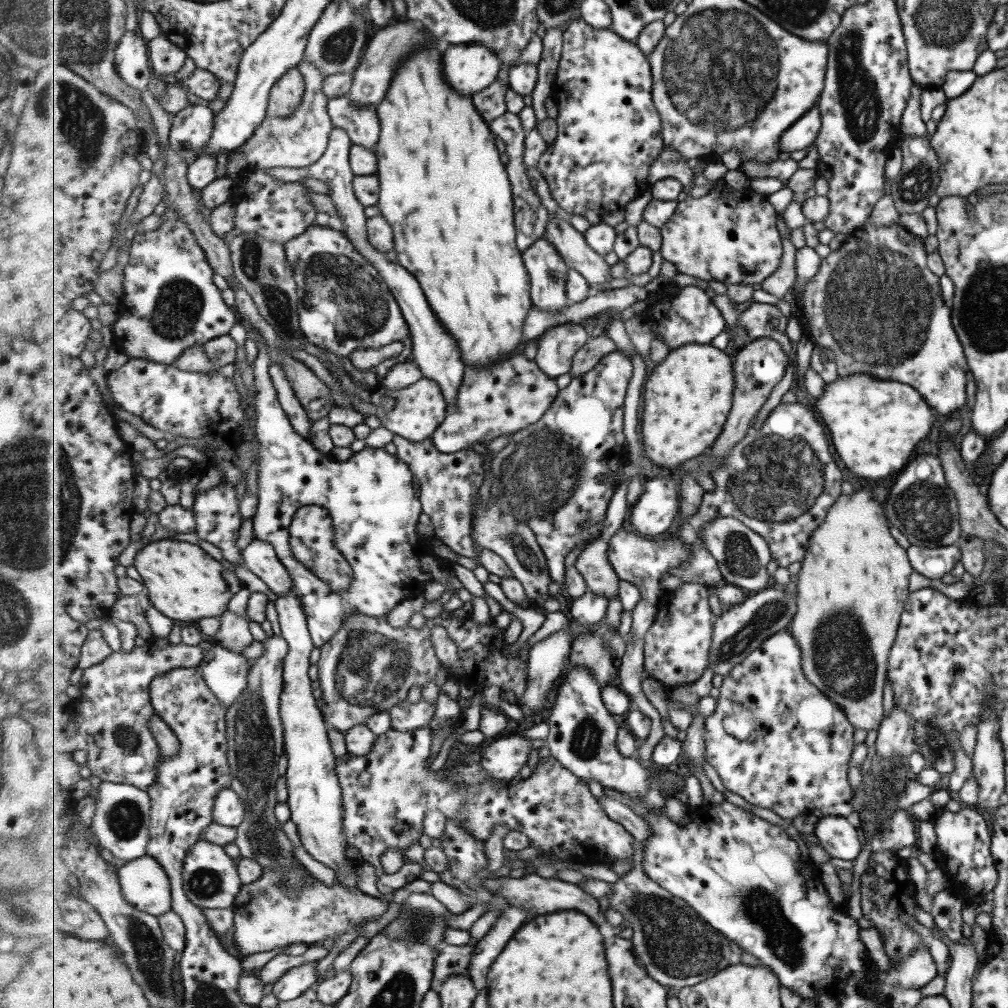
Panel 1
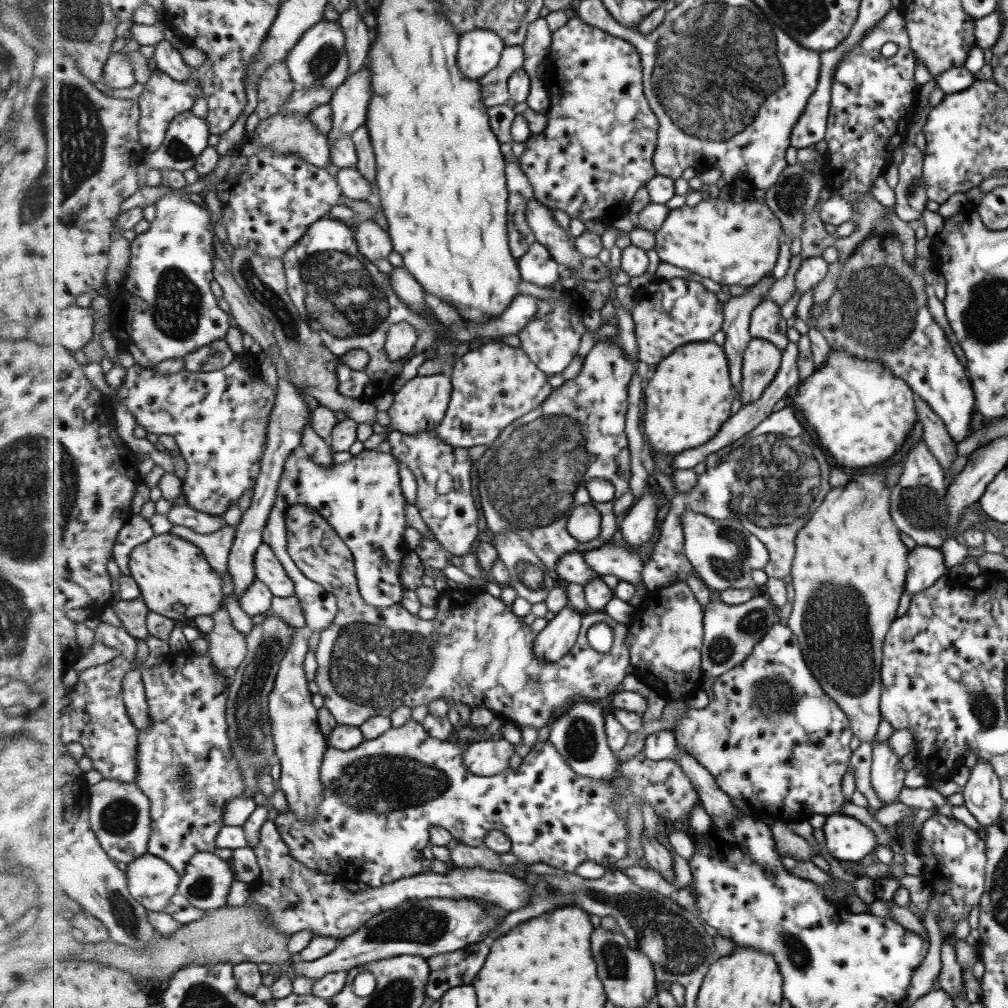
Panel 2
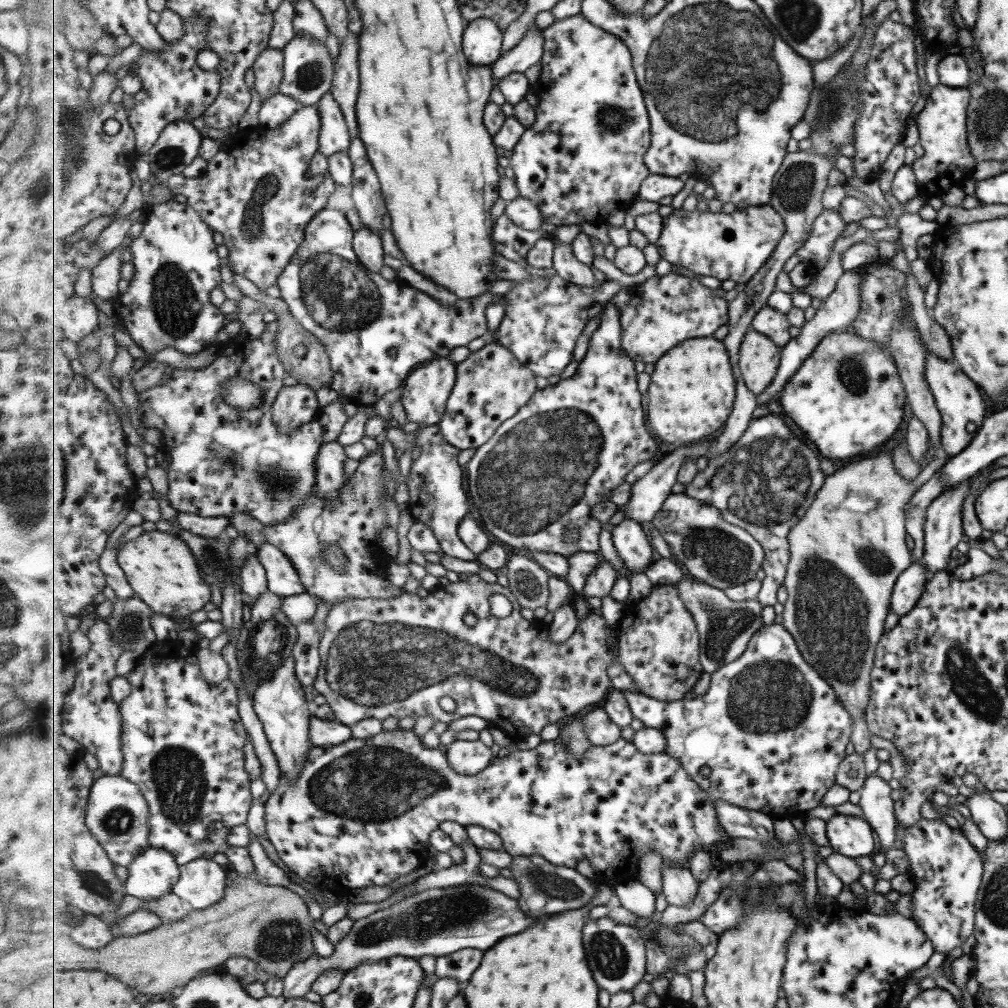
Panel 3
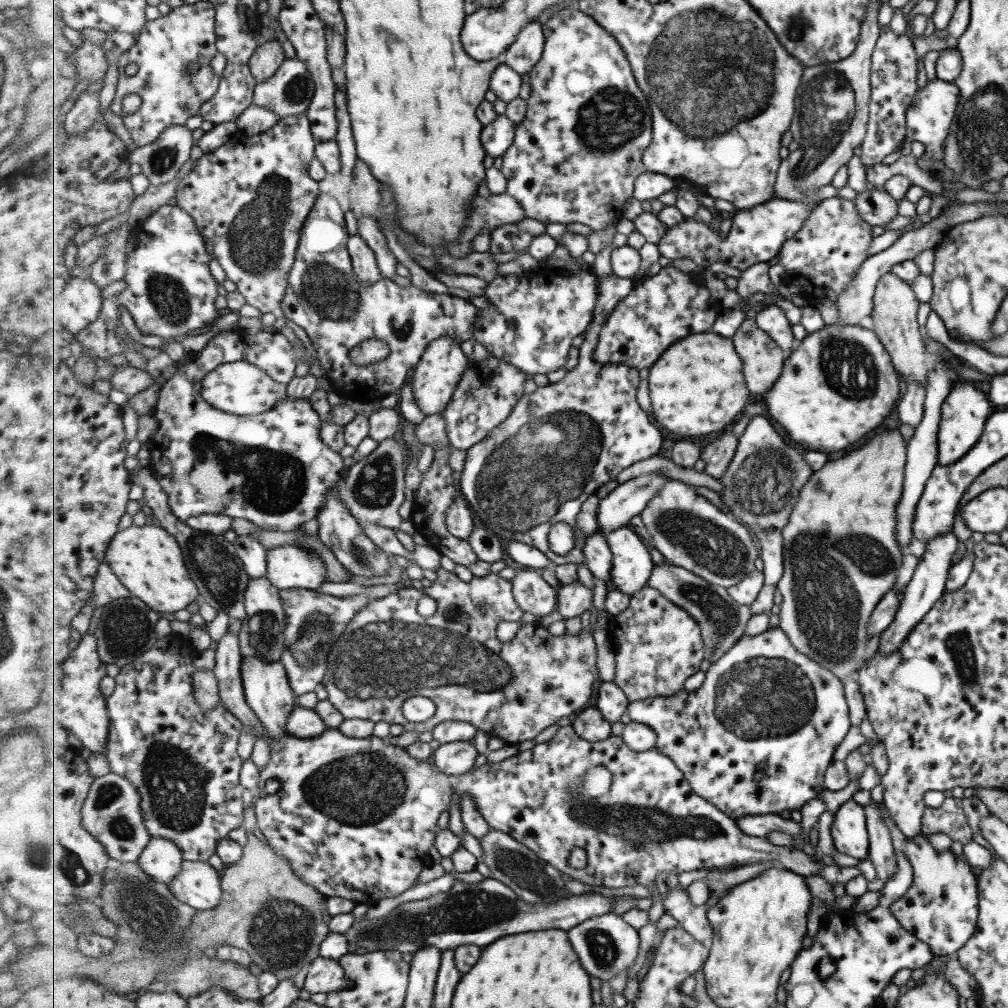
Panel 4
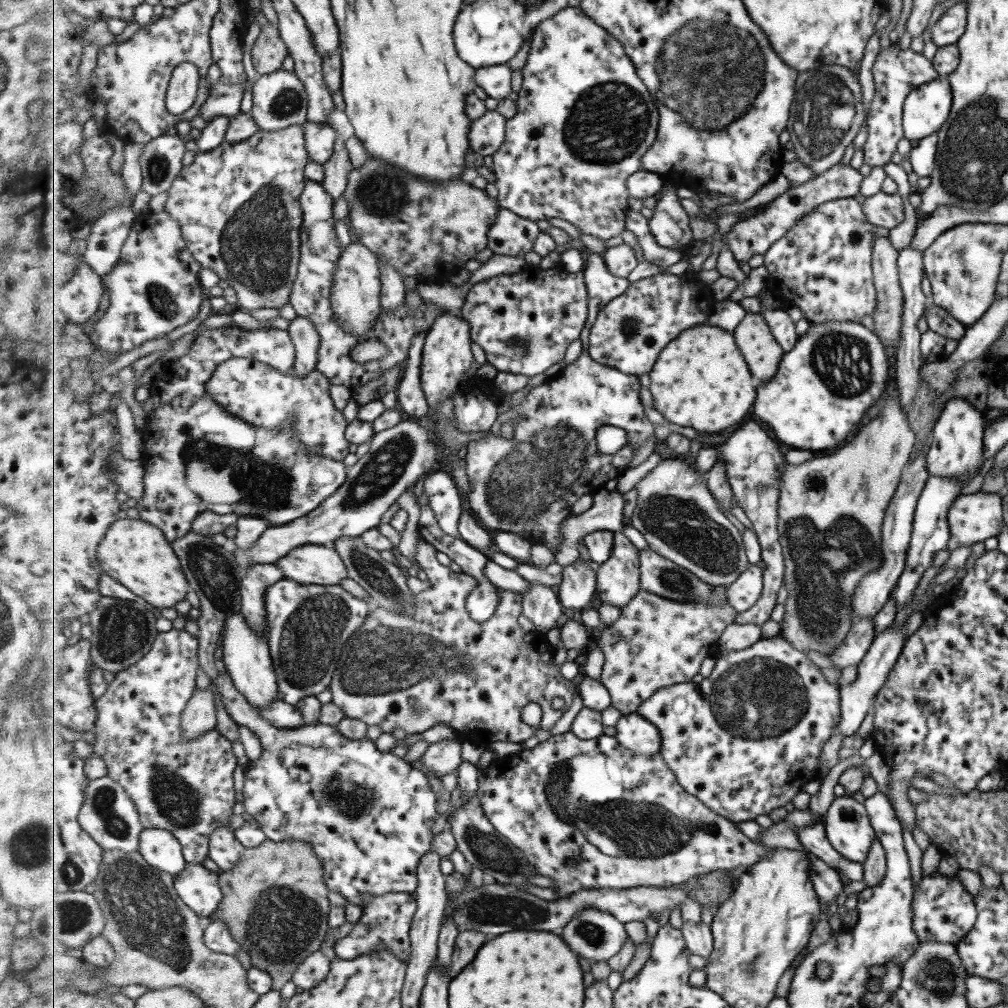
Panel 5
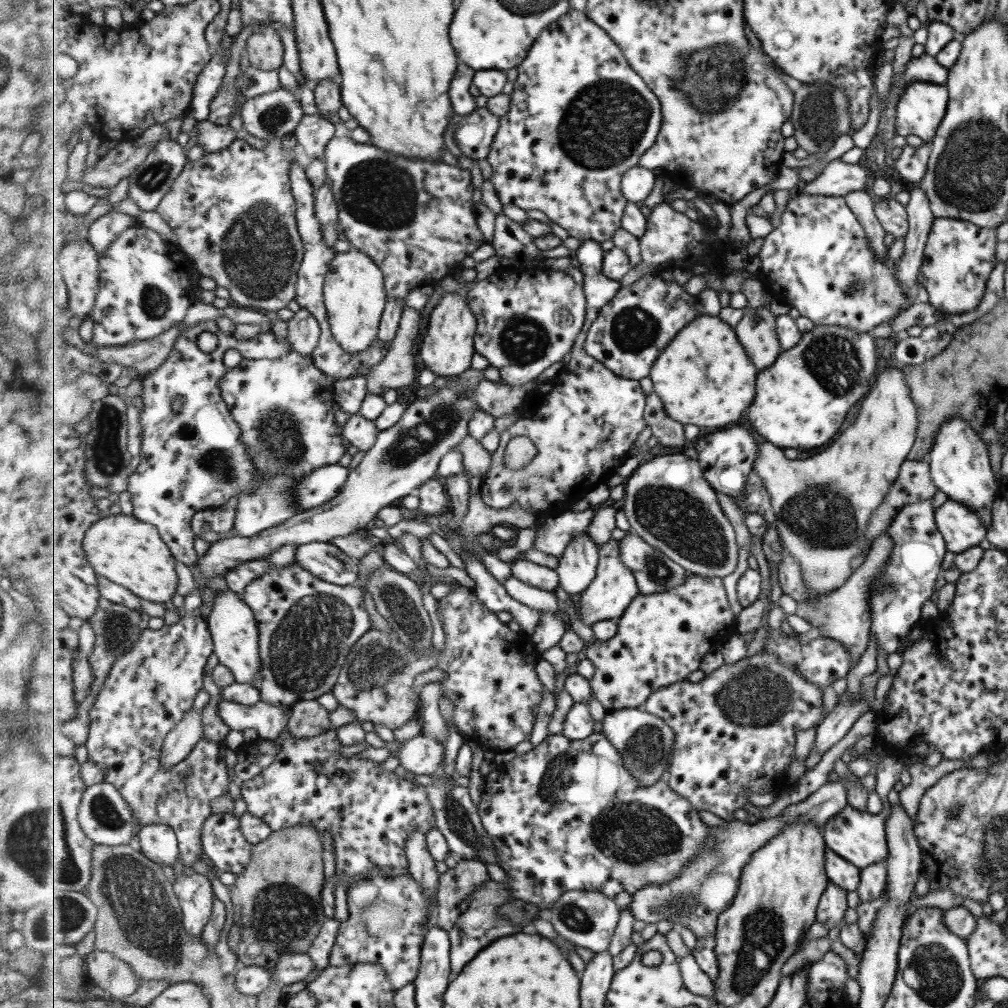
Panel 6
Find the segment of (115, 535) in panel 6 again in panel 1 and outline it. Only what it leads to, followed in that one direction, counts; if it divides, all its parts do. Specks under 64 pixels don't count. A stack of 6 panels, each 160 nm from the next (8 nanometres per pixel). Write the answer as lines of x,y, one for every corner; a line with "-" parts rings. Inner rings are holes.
159,540
144,546
133,565
149,588
151,602
157,610
173,620
201,620
227,612
231,598
243,589
241,580
231,570
225,570
221,562
211,558
201,546
181,540

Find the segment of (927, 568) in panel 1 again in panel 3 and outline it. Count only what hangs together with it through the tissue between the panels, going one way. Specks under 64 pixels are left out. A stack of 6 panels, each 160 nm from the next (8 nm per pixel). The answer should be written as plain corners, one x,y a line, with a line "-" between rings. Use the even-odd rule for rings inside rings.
921,558
912,560
910,566
897,578
891,592
888,612
895,612
903,616
915,605
919,596
923,593
927,580
927,569
923,567

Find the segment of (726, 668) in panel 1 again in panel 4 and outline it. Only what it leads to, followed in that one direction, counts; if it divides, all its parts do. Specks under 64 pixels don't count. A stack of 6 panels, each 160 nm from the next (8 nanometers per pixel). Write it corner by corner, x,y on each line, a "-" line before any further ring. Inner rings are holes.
670,562
657,564
650,576
648,587
658,589
668,600
687,609
698,620
703,631
705,660
711,662
711,665
717,663
740,641
753,616
751,607
737,603
729,595
727,588
713,585
705,578

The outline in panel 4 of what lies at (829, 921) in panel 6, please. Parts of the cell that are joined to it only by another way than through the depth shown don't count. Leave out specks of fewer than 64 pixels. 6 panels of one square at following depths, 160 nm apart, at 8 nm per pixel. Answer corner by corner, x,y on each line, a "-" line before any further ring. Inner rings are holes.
225,631
221,639
216,643
215,647
215,660
214,666
215,675
219,679
221,704
225,705
245,726
252,726
260,736
262,736
271,745
271,760
270,763
259,770
259,782
257,784
258,799
254,804
256,811
257,826
265,836
267,842
282,856
285,857
295,868
295,872
307,884
311,884
312,887
319,889
324,895
340,896
342,898
349,899
356,903
373,905
383,898
395,898
403,892
407,892
409,888
413,888
417,884
420,875
424,868
427,868
427,862
423,860
423,856
427,858
429,856
429,848
436,844
437,830
439,831
439,816
443,812
451,812
451,808
455,808
455,804
462,808
463,794
472,794
474,798
473,802
477,804
477,810
483,814
485,820
488,821
491,827
506,832
521,842
521,844
527,845
531,850
534,850
541,858
545,859
549,864
552,864
555,868
561,872
568,874
570,877
575,878
585,884
593,886
604,886
609,888
625,888
625,886
637,886
642,884
649,890
655,888
655,878
661,874
661,872
671,872
671,874
681,874
681,872
693,872
693,870
703,870
703,868
725,868
726,866
734,866
734,864
752,865
757,862
780,862
785,869
792,870
799,873
801,876
816,876
820,872
820,868
824,864
805,854
801,849
794,849
792,845
776,846
769,842
767,837
753,836
742,832
742,828
738,825
738,821
734,817
727,816
721,809
716,808
710,801
702,796
699,796
697,792
691,786
689,780
686,779
682,769
678,767
678,764
666,753
661,752
658,748
649,749
643,752
637,752
624,741
622,735
610,736
607,740
599,742
589,742
582,739
574,729
574,726
566,725
558,730
549,742
537,743
531,749
518,752
512,757
508,757
500,762
487,762
482,767
469,771
467,774
453,776
439,769
438,772
433,770
433,766
426,760
417,760
414,756
409,756
409,752
405,747
397,747
388,743
389,737
381,738
379,736
370,736
369,738
351,738
345,736
339,729
329,728
321,736
315,738
303,738
296,737
295,735
287,735
282,741
273,739
270,736
270,732
267,727
258,719
257,713
251,708
251,705
247,702
246,692
244,691
244,685
242,682
242,666
244,657
240,648
240,635
238,633
231,633
-
595,766
601,766
601,770
605,768
607,772
611,772
611,785
605,794
605,790
601,792
601,796
587,796
585,794
585,778
589,774
589,770
593,770
-
276,779
281,783
281,787
273,793
269,794
265,790
265,784
269,780
-
575,848
582,848
587,852
587,865
583,869
575,869
569,866
569,856

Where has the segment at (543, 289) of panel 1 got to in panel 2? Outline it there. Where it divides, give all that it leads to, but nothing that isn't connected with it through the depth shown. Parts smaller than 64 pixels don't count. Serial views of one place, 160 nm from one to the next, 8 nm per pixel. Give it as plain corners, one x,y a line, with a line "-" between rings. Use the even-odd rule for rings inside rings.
539,241
518,259
518,267
525,281
554,290
558,288
559,262
554,259
550,249

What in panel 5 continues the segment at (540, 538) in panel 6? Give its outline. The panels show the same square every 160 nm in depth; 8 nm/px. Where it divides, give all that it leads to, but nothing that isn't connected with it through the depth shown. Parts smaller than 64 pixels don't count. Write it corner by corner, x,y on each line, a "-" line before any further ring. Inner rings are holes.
601,489
593,495
593,503
584,513
570,515
561,525
563,542
557,552
556,563
571,566
579,560
579,542
587,535
601,530
611,530
614,534
623,531
628,521
625,519
625,498
614,489

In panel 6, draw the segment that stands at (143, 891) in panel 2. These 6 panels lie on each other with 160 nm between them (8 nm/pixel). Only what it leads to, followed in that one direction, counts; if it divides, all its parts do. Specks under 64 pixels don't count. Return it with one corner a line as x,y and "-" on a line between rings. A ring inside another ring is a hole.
145,825
140,827
137,837
143,854
156,863
173,866
181,855
178,836
171,825

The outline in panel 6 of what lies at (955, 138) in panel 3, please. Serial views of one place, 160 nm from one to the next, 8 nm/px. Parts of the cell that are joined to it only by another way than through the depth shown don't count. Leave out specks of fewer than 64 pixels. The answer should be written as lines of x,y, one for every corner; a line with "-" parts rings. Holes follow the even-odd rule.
915,82
899,95
895,104
897,136
917,136
931,142
935,129
947,108
948,93
944,85

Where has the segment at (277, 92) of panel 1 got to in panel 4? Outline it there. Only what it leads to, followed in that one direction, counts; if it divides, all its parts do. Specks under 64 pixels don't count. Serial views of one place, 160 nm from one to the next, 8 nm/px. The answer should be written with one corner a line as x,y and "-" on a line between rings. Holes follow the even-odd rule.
279,40
265,41
251,58
250,70
258,84
265,83
277,74
285,60
285,50

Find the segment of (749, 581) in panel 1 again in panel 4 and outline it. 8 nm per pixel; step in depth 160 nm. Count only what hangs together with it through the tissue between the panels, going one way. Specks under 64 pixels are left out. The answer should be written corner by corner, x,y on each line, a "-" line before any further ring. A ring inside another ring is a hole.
669,479
640,516
651,536
652,546
665,556
667,562
685,568
713,585
729,589
756,570
755,560
762,550
757,550
749,530
735,522
731,515
721,512
705,496
697,494
693,485

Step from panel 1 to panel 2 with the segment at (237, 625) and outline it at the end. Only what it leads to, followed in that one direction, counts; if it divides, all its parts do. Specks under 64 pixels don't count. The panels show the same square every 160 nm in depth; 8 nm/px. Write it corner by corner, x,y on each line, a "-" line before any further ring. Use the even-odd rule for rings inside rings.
225,609
215,612
215,626
208,633
207,655
217,669
235,671
247,656
246,635
233,628
231,616

